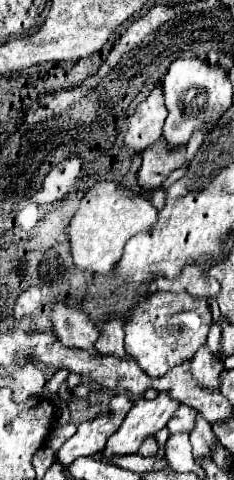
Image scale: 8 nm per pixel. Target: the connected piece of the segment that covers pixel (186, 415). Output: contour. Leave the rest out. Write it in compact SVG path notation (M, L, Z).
M181 404L175 410L175 416L171 416L171 420L167 422L167 428L171 434L175 432L189 432L195 426L195 418L197 418L197 410L191 406Z

